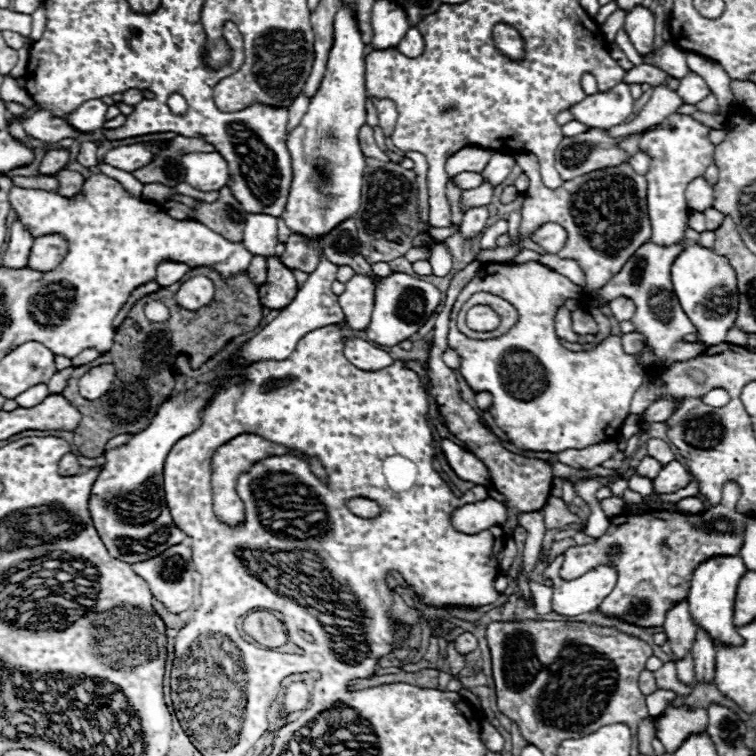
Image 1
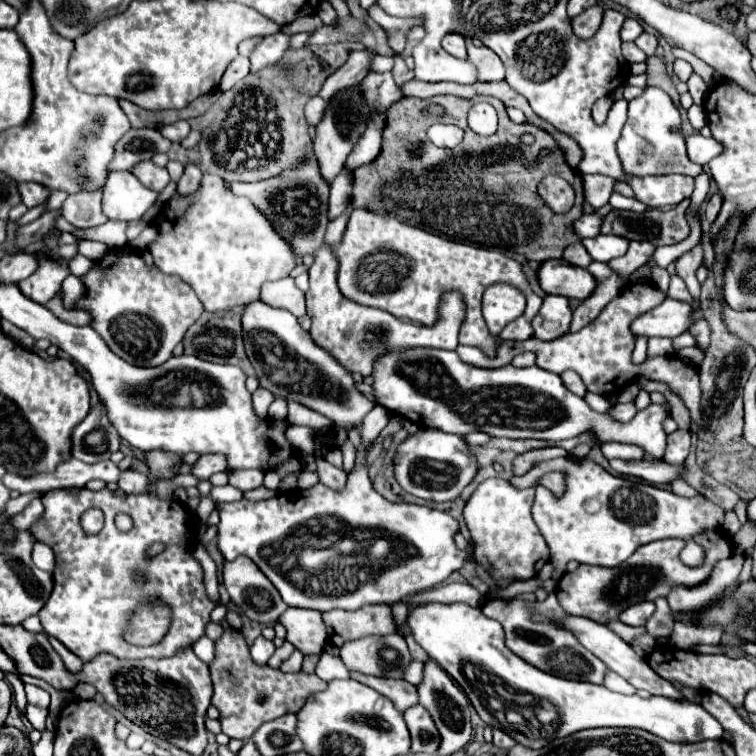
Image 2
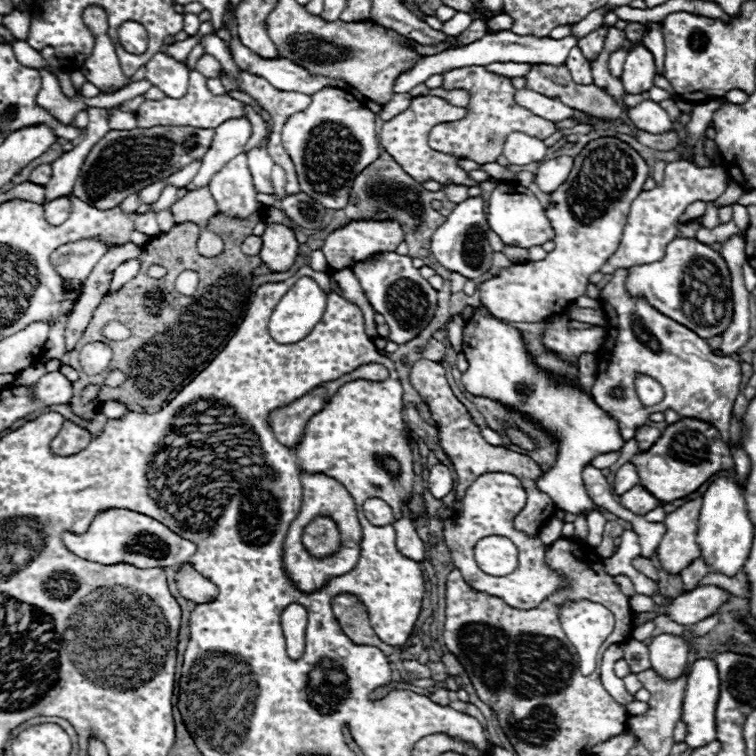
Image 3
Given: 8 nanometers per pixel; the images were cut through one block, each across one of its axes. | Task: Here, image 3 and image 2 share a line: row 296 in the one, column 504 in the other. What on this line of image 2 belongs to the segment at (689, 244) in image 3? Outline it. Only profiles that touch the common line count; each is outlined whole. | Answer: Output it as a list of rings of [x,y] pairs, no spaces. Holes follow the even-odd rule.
[[[462,602],[456,604],[420,604],[408,614],[408,628],[414,636],[414,640],[428,652],[428,656],[446,670],[466,692],[472,706],[476,708],[478,716],[492,728],[500,728],[508,732],[518,744],[528,748],[542,748],[552,738],[564,738],[574,732],[586,730],[586,728],[602,728],[602,726],[618,726],[618,728],[640,728],[650,734],[656,734],[658,738],[664,738],[668,742],[702,742],[702,740],[718,740],[720,738],[720,722],[706,712],[700,704],[684,702],[684,700],[672,700],[664,696],[650,696],[640,698],[638,694],[618,694],[608,690],[606,686],[596,686],[588,682],[574,682],[566,678],[556,678],[552,674],[544,674],[536,670],[534,666],[528,666],[522,658],[512,654],[504,646],[504,630],[496,620],[490,620],[482,614],[482,610],[476,606],[468,606]],[[482,676],[496,676],[506,686],[516,686],[514,690],[526,690],[530,694],[536,694],[540,700],[548,700],[558,710],[560,724],[550,730],[550,736],[530,740],[522,732],[514,728],[502,726],[484,706],[482,694],[476,696],[476,680],[480,682]]]

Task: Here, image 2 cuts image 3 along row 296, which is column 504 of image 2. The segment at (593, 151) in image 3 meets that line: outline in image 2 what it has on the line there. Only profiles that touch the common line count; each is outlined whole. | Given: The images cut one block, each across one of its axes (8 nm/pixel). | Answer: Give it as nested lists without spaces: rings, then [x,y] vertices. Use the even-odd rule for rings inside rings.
[[[502,478],[484,480],[470,496],[464,508],[464,518],[472,534],[474,560],[492,576],[492,580],[528,580],[534,578],[548,562],[546,540],[530,516],[532,500],[534,488],[516,490]]]

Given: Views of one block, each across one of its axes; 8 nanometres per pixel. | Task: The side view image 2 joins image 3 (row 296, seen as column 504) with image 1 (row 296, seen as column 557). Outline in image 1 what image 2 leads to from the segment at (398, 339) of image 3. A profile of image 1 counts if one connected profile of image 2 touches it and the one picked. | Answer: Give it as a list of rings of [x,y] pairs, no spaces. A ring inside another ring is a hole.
[[[394,272],[376,284],[374,298],[376,298],[374,312],[372,312],[372,320],[366,328],[366,334],[370,340],[374,340],[378,344],[396,346],[402,340],[416,334],[420,330],[420,326],[432,316],[432,312],[440,304],[440,290],[434,284],[420,280],[416,276],[410,276],[404,272]]]

